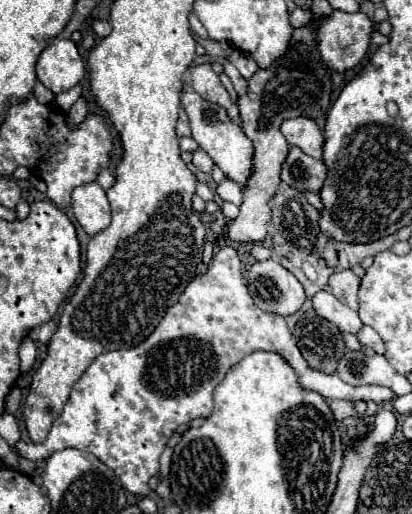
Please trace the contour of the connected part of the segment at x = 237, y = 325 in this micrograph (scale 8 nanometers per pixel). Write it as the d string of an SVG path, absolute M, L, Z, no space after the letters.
M220 247L212 257L208 273L196 277L172 305L154 333L140 345L120 351L100 353L72 387L64 411L54 421L44 443L24 443L16 447L22 457L44 461L52 451L66 447L96 455L120 479L132 495L150 493L150 477L160 469L160 455L178 425L214 411L212 393L226 373L254 351L272 351L290 363L304 391L316 391L326 401L374 401L384 405L396 395L382 385L348 385L338 375L312 369L302 357L284 317L258 309L248 293L240 271L240 257L234 247Z

